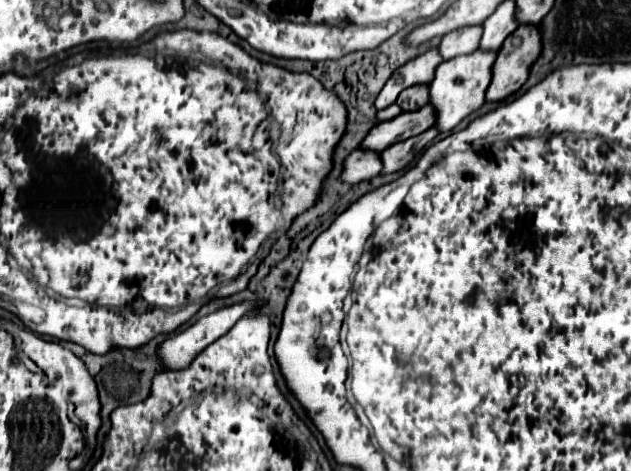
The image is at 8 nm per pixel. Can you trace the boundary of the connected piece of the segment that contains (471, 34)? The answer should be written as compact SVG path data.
M476 25L476 27L462 27L462 29L456 29L448 35L442 37L442 43L438 47L440 51L440 57L444 61L456 57L456 55L466 55L466 53L472 53L478 49L478 43L480 43L480 35L482 35L482 27Z

